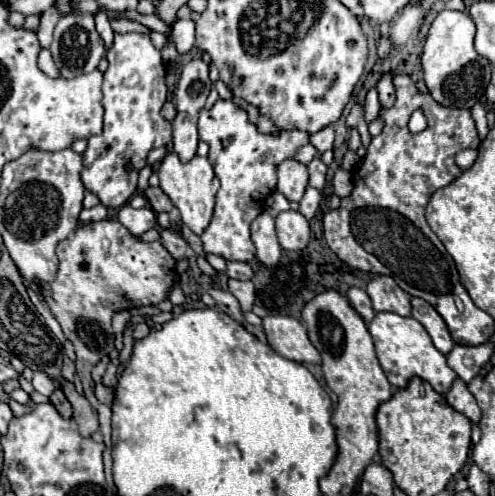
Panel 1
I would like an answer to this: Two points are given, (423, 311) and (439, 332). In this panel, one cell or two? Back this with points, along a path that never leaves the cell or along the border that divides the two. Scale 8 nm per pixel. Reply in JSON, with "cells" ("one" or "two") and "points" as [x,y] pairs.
{"cells":"one","points":[[437,319]]}

